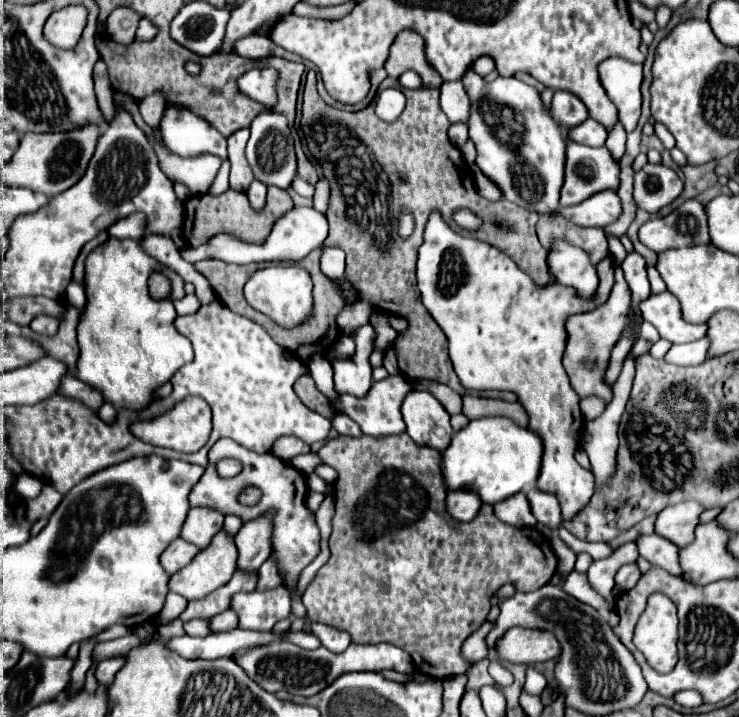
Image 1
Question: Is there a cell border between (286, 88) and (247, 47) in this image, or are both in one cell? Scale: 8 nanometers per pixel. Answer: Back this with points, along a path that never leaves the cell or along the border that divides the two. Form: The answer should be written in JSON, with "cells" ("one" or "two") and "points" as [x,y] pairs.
{"cells":"two","points":[[263,60],[265,58],[270,57],[281,57],[290,60],[293,59]]}

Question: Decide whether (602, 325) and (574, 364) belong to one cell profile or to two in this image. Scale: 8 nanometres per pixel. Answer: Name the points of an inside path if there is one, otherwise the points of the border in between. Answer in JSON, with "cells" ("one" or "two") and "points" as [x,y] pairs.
{"cells":"one","points":[[582,343]]}

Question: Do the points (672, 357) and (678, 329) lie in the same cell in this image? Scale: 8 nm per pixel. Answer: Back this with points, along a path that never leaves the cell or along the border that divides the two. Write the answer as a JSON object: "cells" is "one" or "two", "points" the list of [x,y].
{"cells":"two","points":[[672,345],[696,342],[697,340],[706,337]]}

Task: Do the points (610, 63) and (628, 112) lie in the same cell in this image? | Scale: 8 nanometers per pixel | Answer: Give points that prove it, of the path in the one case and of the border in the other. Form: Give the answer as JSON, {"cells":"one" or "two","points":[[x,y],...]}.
{"cells":"one","points":[[621,88]]}

